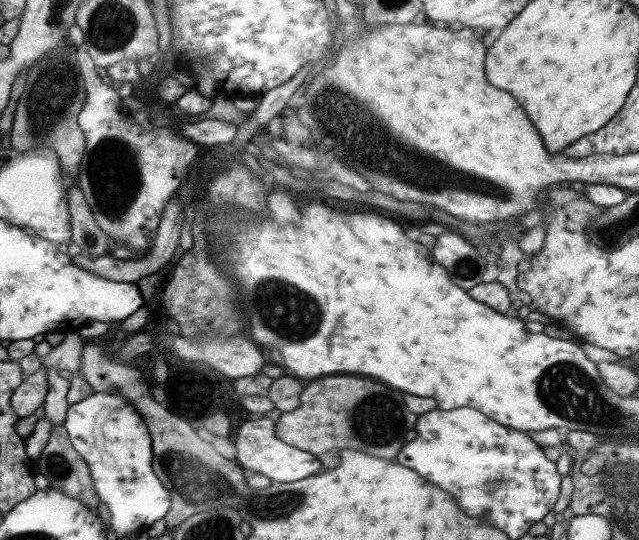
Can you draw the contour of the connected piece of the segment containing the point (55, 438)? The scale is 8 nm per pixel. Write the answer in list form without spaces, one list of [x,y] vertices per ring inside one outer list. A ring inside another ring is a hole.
[[[63,425],[52,427],[48,442],[35,466],[37,472],[48,479],[50,488],[58,489],[58,491],[62,491],[62,493],[66,493],[66,495],[70,495],[74,499],[82,499],[80,503],[86,505],[94,513],[98,513],[97,507],[100,501],[98,501],[97,493],[92,483],[90,469],[88,469],[84,459],[74,449],[67,429]]]

